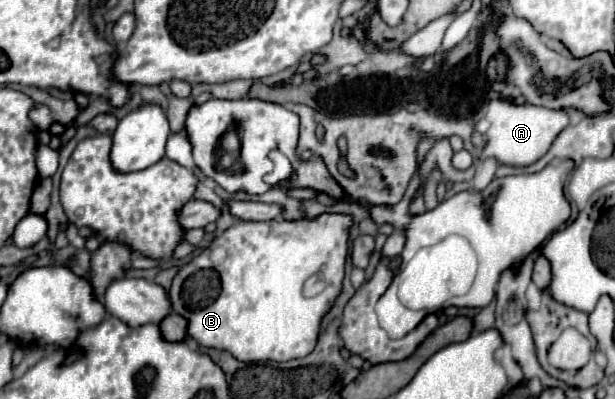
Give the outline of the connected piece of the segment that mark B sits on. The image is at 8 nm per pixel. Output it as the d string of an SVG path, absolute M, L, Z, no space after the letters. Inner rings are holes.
M321 214L315 220L297 222L235 222L211 246L185 264L173 278L169 298L173 310L187 318L187 334L205 348L217 348L233 354L241 362L275 360L285 362L303 358L315 348L321 318L341 292L347 258L347 230L351 218L343 214ZM323 274L325 288L317 296L303 296L303 284L309 276Z

